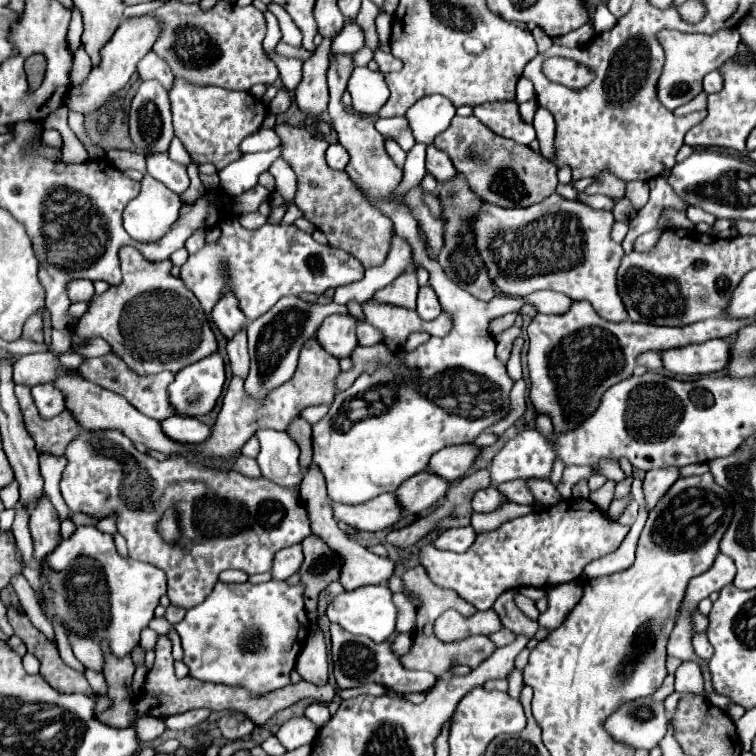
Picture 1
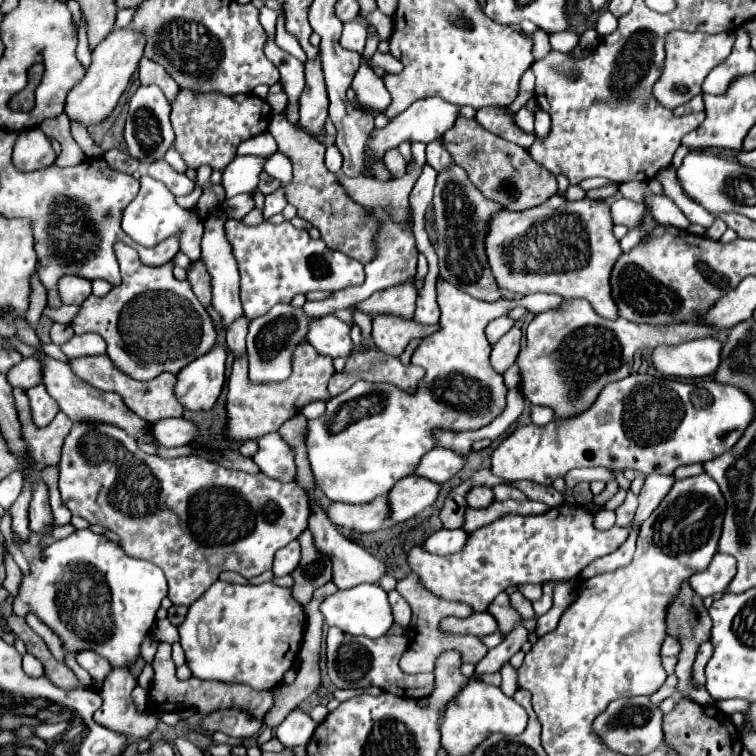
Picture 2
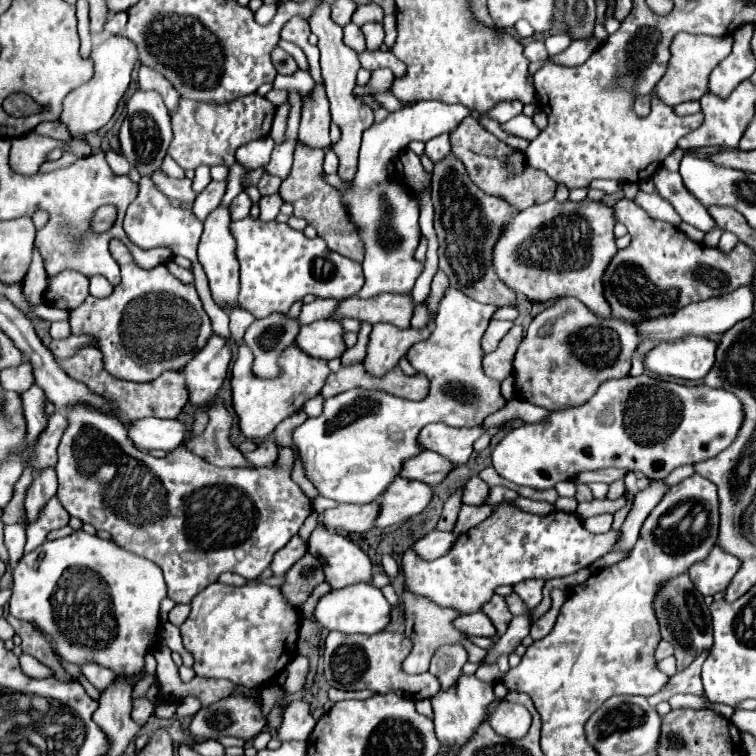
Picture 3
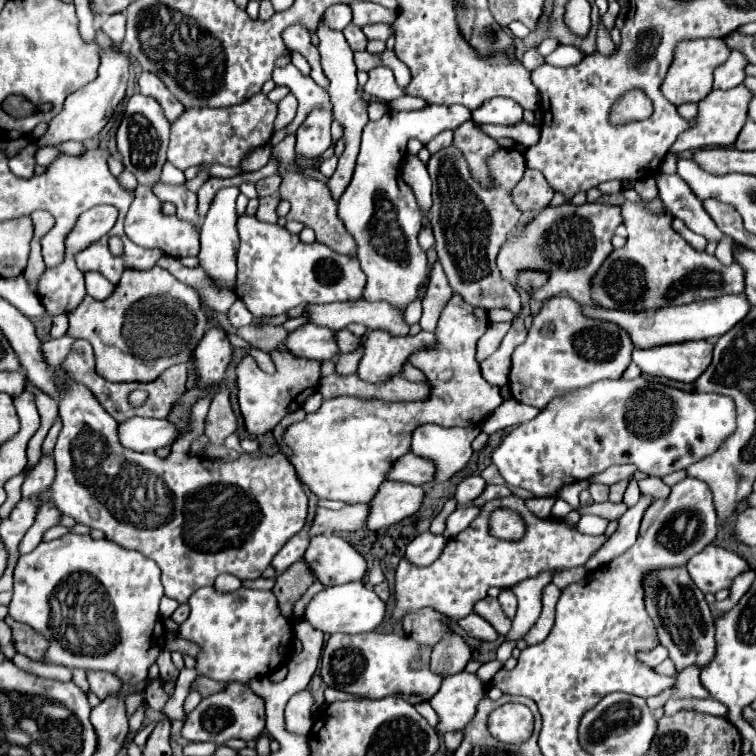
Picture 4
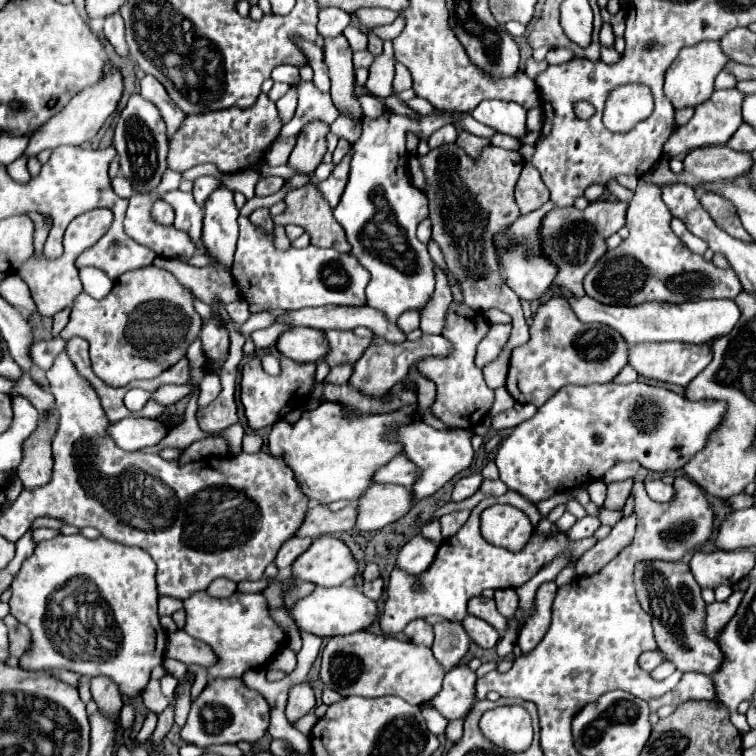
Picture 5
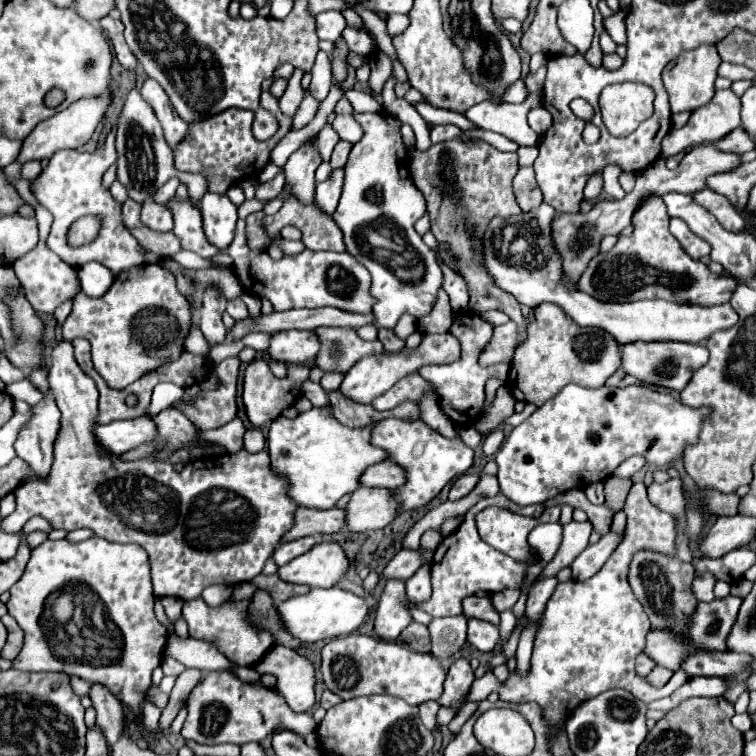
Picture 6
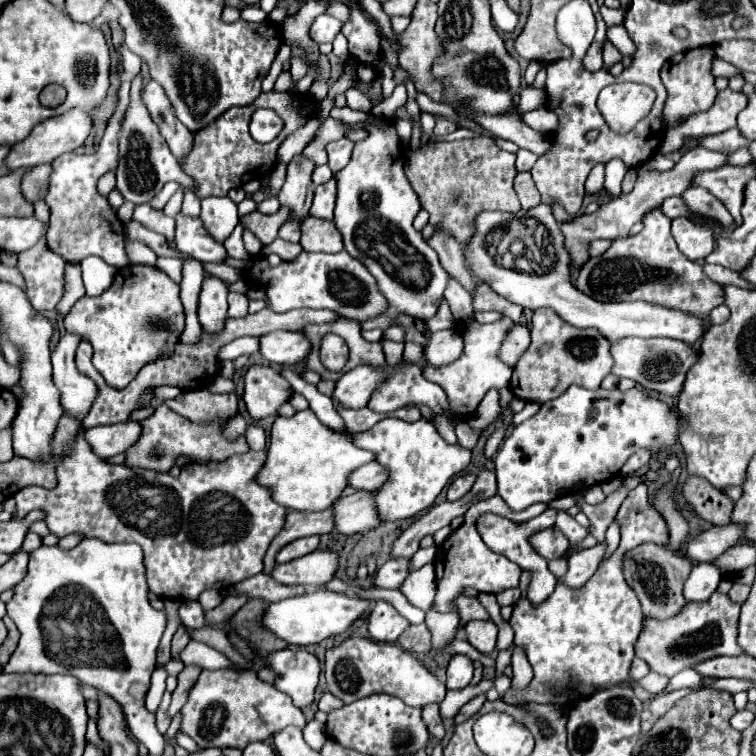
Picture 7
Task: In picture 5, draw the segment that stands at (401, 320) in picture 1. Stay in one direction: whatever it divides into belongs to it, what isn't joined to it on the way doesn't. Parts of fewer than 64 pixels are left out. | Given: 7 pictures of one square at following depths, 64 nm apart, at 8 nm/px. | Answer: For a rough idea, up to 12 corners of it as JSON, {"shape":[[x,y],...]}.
{"shape":[[374,334],[350,384],[382,396],[416,358],[448,354],[448,340],[422,334],[392,344]]}

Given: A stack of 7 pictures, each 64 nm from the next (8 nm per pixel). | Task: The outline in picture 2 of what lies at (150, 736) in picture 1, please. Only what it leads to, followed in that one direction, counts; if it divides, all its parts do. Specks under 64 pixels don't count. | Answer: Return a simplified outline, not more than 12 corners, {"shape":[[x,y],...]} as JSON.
{"shape":[[128,666],[112,668],[94,720],[128,742],[148,738],[158,718],[140,714]]}

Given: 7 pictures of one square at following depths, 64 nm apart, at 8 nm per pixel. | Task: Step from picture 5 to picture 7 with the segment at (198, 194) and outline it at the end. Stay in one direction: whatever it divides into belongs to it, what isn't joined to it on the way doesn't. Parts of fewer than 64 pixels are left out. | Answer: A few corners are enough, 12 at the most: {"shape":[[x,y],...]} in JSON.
{"shape":[[132,80],[116,188],[150,202],[170,180],[196,192]]}

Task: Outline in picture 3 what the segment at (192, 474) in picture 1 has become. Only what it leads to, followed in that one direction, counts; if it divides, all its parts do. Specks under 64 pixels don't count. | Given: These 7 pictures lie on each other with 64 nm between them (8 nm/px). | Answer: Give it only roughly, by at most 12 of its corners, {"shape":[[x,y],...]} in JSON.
{"shape":[[68,408],[58,500],[164,572],[256,580],[310,498],[280,468],[154,458]]}

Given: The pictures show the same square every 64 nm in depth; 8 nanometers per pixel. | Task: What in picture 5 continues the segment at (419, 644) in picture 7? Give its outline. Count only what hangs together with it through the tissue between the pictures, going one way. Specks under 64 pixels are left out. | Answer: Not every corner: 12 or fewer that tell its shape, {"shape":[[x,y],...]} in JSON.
{"shape":[[424,618],[408,622],[408,640],[428,647],[434,641],[432,626]]}

